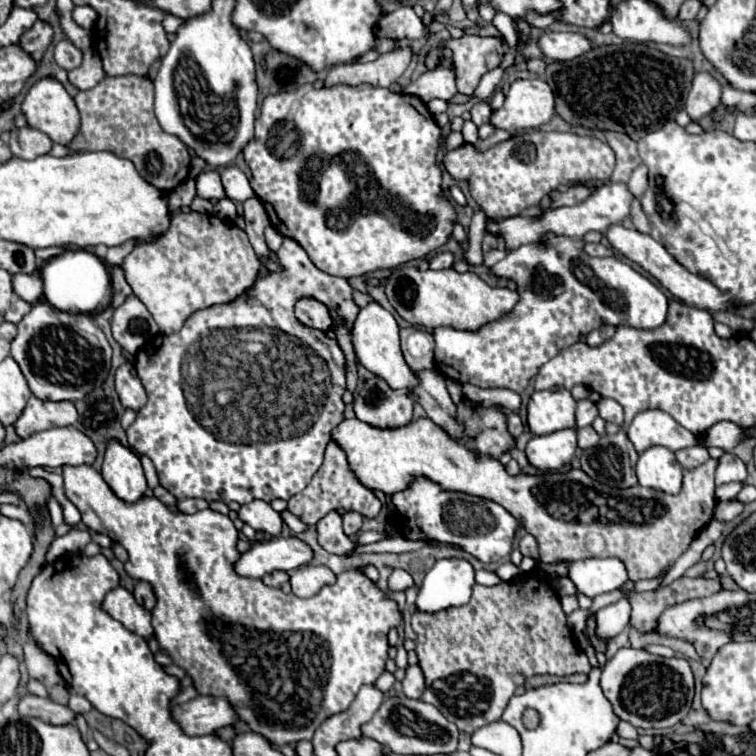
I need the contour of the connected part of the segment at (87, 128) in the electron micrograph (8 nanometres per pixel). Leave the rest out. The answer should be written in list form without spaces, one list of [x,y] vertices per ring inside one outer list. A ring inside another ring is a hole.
[[[105,77],[99,85],[75,95],[81,125],[67,145],[71,151],[109,151],[129,159],[139,175],[169,193],[189,175],[189,149],[173,135],[167,135],[153,113],[153,83],[145,77]]]

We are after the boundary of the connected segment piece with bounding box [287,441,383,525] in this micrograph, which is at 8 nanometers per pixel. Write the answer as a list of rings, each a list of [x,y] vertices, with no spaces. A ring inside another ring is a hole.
[[[329,441],[325,449],[323,465],[319,467],[311,483],[301,493],[297,493],[287,501],[287,509],[307,525],[315,525],[327,513],[341,508],[374,518],[379,515],[382,507],[381,501],[375,497],[371,489],[367,489],[365,485],[359,485],[359,479],[355,477],[355,473],[351,473],[351,467],[347,465],[347,455],[343,453],[343,449],[339,449],[339,445],[335,445],[335,441]]]

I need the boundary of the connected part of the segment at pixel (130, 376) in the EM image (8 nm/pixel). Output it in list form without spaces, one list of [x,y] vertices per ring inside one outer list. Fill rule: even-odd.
[[[125,361],[117,369],[117,373],[115,373],[115,389],[117,389],[117,395],[119,395],[123,407],[139,411],[145,405],[147,393],[145,393],[145,387],[143,387],[141,379],[137,377],[135,361]]]

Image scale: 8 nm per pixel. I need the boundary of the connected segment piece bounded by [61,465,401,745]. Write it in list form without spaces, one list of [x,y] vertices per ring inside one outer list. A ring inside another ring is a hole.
[[[63,465],[61,475],[65,481],[65,495],[81,511],[83,523],[91,531],[105,533],[121,543],[129,553],[125,571],[133,579],[149,581],[153,585],[157,595],[157,605],[153,609],[153,629],[161,651],[193,679],[197,695],[225,697],[235,709],[237,717],[247,723],[253,733],[261,733],[271,745],[293,745],[303,739],[311,741],[313,733],[327,717],[347,709],[359,687],[375,683],[377,677],[385,671],[389,649],[387,633],[391,627],[399,625],[401,613],[397,603],[389,599],[389,595],[361,571],[351,569],[341,573],[337,575],[335,585],[323,587],[311,599],[301,599],[293,593],[267,587],[261,579],[239,577],[235,573],[233,563],[241,557],[237,551],[239,531],[227,515],[215,513],[211,509],[185,515],[173,511],[155,497],[141,497],[137,503],[125,503],[115,497],[115,493],[103,481],[101,473],[91,465]],[[235,627],[241,631],[239,637],[243,637],[239,639],[241,647],[237,645],[237,651],[241,649],[237,659],[245,661],[235,661],[231,657],[235,653]],[[251,669],[259,701],[251,697]]]

